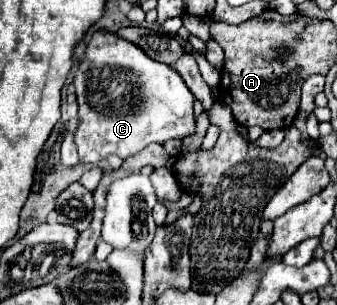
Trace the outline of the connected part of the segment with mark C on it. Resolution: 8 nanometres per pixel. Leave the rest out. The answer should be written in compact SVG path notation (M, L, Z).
M97 31L87 45L87 53L79 63L79 71L73 79L77 103L79 103L79 125L75 133L75 145L81 163L99 163L109 155L119 155L121 159L141 153L151 143L165 143L169 139L183 139L195 131L193 103L195 97L189 87L181 81L181 75L159 61L149 59L137 45L119 39L115 33Z

